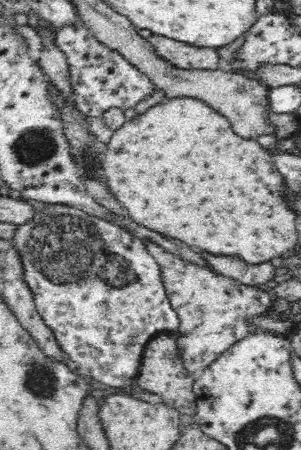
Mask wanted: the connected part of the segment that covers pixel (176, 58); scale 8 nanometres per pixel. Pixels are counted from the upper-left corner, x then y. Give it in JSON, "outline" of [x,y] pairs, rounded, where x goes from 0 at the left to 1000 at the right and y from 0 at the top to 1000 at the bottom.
{"outline":[[[508,71],[488,82],[512,111],[595,151],[724,153],[728,120],[711,107],[658,107],[615,93],[585,93]]]}

